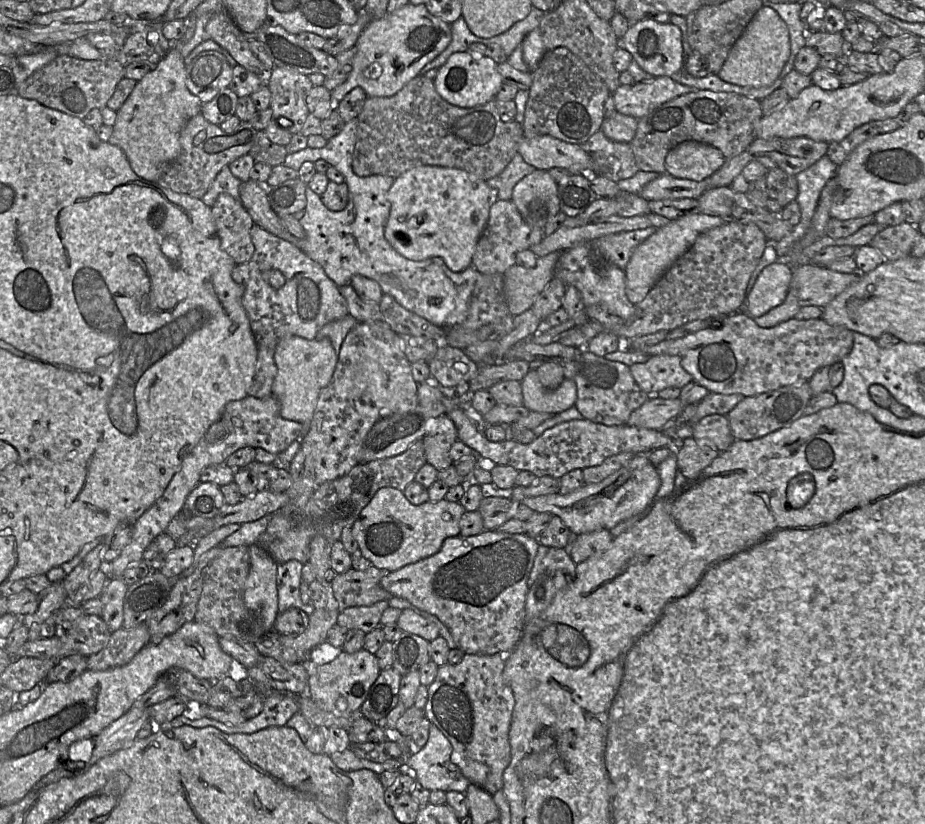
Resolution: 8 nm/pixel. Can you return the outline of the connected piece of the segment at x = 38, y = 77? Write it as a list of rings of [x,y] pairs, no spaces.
[[[58,55],[17,86],[15,93],[42,105],[83,119],[92,109],[106,106],[117,84],[125,76],[125,67],[116,59],[82,60]]]

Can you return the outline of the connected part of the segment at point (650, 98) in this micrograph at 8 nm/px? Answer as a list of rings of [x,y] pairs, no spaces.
[[[668,76],[655,77],[632,85],[620,85],[612,94],[615,110],[640,119],[657,106],[682,94],[698,91]]]

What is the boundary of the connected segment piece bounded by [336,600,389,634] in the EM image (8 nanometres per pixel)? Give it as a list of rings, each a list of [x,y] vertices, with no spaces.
[[[387,600],[378,601],[370,606],[348,607],[337,617],[337,625],[350,629],[359,629],[369,633],[380,626],[383,611],[389,606]]]

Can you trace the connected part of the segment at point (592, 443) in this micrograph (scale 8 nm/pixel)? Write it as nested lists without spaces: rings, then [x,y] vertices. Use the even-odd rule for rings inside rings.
[[[462,408],[452,409],[447,416],[454,422],[457,439],[470,447],[483,464],[511,466],[517,471],[529,471],[535,477],[551,476],[560,479],[568,472],[600,465],[605,459],[622,452],[646,454],[659,448],[668,448],[677,453],[681,446],[681,430],[668,426],[663,430],[653,430],[628,425],[606,426],[587,419],[571,420],[559,423],[536,437],[529,444],[522,444],[513,439],[493,442],[476,427]]]

